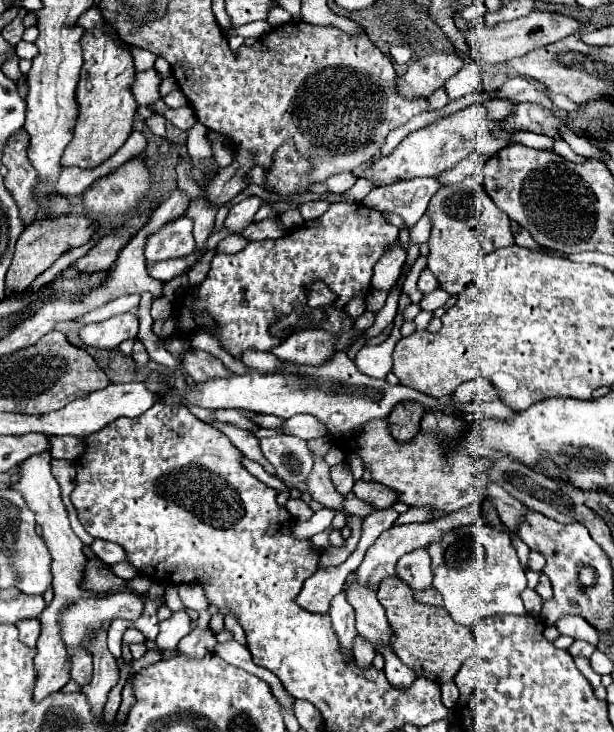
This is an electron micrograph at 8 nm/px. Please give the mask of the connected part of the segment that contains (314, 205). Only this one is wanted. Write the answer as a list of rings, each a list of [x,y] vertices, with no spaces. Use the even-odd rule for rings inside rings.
[[[311,201],[311,203],[303,203],[299,211],[305,221],[313,221],[313,219],[319,219],[323,215],[323,211],[329,209],[329,205],[331,203],[327,203],[327,201]]]

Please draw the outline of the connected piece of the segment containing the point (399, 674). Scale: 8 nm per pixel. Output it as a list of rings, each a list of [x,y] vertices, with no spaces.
[[[390,646],[380,647],[378,651],[385,658],[385,669],[383,671],[385,671],[389,683],[395,685],[395,687],[399,687],[399,689],[407,689],[415,681],[417,675],[407,665],[403,665],[399,661],[399,657],[395,655]]]

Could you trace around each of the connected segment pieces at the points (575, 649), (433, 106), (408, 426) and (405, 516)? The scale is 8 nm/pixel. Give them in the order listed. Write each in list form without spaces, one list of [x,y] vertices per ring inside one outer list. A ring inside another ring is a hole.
[[[575,641],[569,649],[567,649],[567,653],[571,655],[571,657],[591,657],[591,653],[595,651],[595,647],[593,645],[589,645],[589,643],[585,643],[585,641]]]
[[[439,89],[435,95],[431,95],[431,99],[429,99],[429,109],[427,111],[439,111],[439,109],[443,109],[447,105],[447,93],[445,93],[445,89]]]
[[[403,401],[393,407],[389,413],[389,431],[397,441],[411,441],[419,433],[419,423],[423,417],[423,405],[415,401]]]
[[[411,507],[409,511],[405,511],[405,513],[401,513],[397,520],[395,521],[395,525],[405,525],[405,523],[423,523],[423,521],[427,521],[427,519],[431,519],[433,517],[433,511],[431,509],[417,509],[417,507]]]

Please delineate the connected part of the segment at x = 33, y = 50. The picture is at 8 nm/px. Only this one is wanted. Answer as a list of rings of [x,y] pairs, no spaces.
[[[21,41],[21,43],[15,47],[15,53],[17,53],[21,59],[33,59],[33,57],[39,53],[39,49],[37,49],[37,45],[33,45],[33,43]]]

